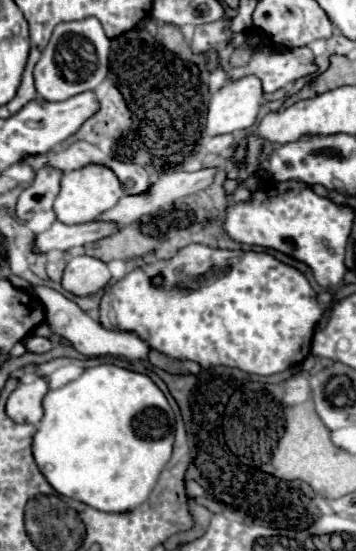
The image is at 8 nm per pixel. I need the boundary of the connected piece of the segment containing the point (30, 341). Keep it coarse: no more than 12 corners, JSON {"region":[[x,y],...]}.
{"region":[[26,336],[24,344],[34,354],[52,348],[48,338]]}

